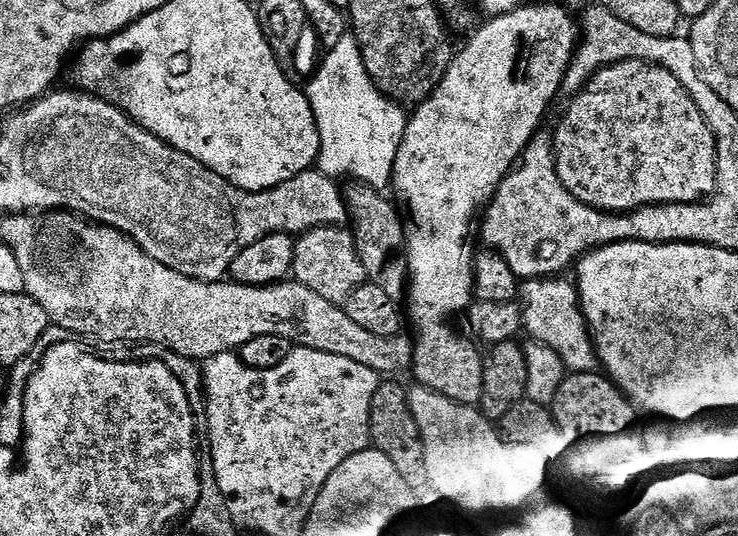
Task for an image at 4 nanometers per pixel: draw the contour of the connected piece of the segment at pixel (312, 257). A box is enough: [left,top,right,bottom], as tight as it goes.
[291,226,368,305]

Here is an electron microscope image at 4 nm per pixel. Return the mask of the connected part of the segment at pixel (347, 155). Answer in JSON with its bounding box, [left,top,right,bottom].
[306,35,409,190]

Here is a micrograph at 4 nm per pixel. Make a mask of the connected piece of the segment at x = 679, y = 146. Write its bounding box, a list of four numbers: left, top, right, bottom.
[554,60,717,214]

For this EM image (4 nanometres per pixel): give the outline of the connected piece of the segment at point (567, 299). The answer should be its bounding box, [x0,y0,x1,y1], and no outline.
[522,280,594,370]

